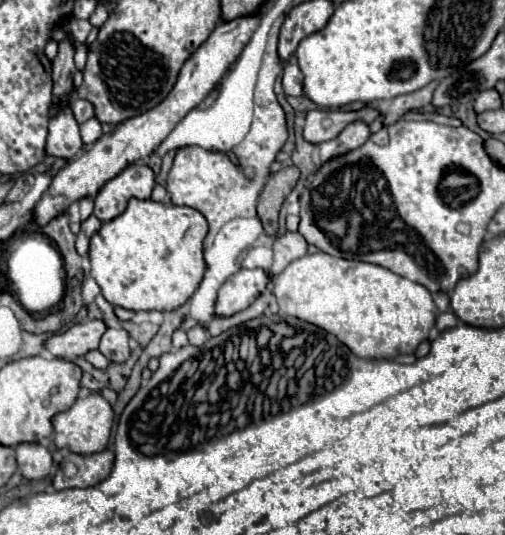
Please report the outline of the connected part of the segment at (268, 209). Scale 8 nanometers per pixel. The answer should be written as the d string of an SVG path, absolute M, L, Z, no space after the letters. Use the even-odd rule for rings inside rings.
M294 165L280 169L278 173L268 177L268 181L260 193L260 199L258 199L258 219L262 221L264 231L268 235L278 233L278 211L280 211L286 195L294 189L298 177L300 177L300 169Z

